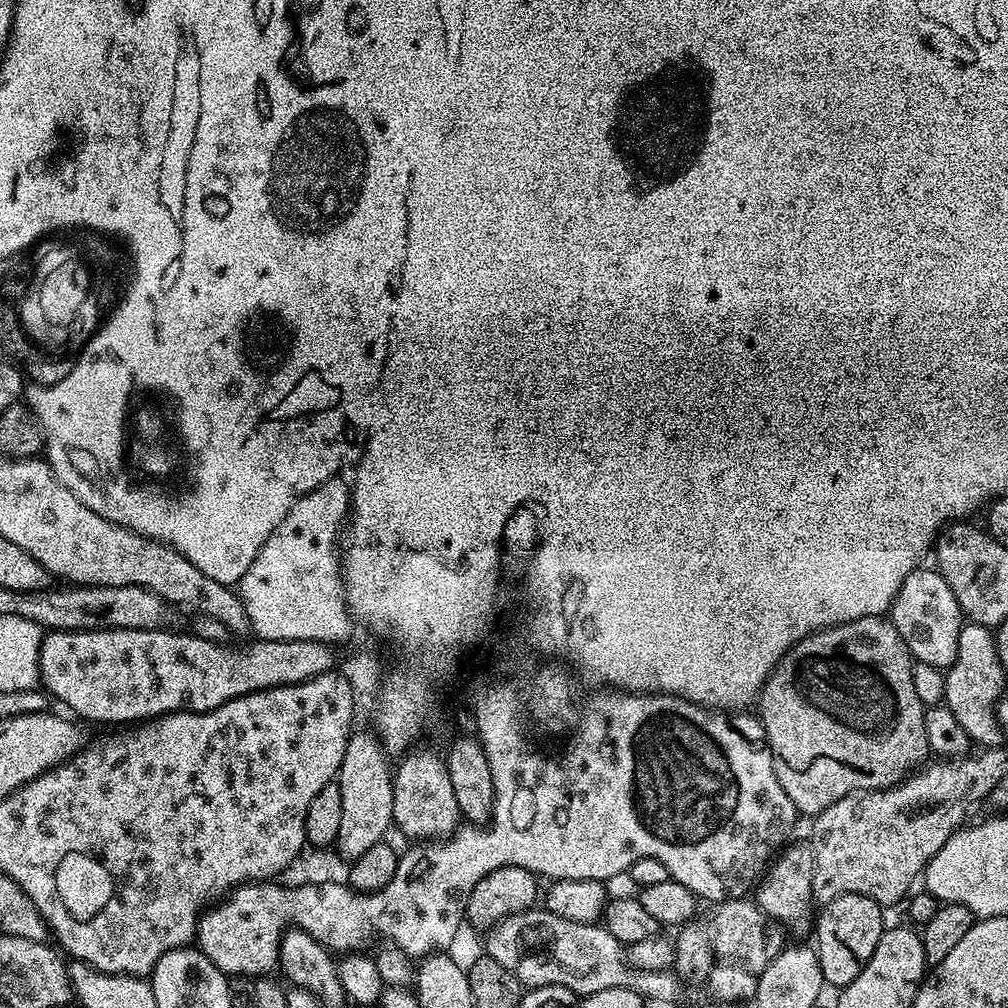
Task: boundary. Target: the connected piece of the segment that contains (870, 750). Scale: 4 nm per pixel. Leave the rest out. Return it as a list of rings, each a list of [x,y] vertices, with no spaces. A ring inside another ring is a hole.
[[[883,615],[868,616],[851,620],[845,624],[835,624],[832,628],[821,628],[805,635],[803,640],[796,643],[786,655],[778,663],[768,676],[768,681],[758,693],[758,705],[760,704],[760,724],[764,727],[764,736],[766,747],[769,754],[772,755],[772,765],[774,766],[774,774],[778,778],[778,782],[782,786],[782,790],[786,790],[786,798],[790,798],[790,802],[794,802],[797,813],[808,815],[808,818],[816,817],[819,812],[826,810],[834,802],[838,802],[844,796],[849,795],[845,788],[794,788],[794,766],[800,766],[802,762],[808,762],[808,754],[826,754],[830,760],[834,760],[836,764],[844,766],[844,762],[850,762],[858,772],[874,778],[874,782],[870,782],[870,790],[883,790],[893,788],[895,784],[901,783],[913,770],[919,769],[925,763],[924,755],[929,755],[928,736],[924,726],[924,710],[925,704],[918,698],[917,691],[914,690],[914,680],[912,678],[912,667],[914,665],[914,657],[908,651],[906,642],[898,634],[898,630],[892,625],[891,619],[885,618]]]

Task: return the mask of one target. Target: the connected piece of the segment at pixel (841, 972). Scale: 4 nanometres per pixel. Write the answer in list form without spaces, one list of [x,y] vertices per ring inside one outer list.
[[[847,892],[841,896],[835,896],[829,904],[823,905],[819,910],[821,912],[820,917],[816,920],[814,951],[820,963],[820,972],[824,975],[825,985],[831,986],[833,984],[834,989],[841,990],[848,983],[854,981],[854,978],[857,978],[864,964],[874,954],[875,947],[878,946],[879,938],[886,929],[884,916],[880,913],[883,912],[882,905],[878,901],[869,898],[869,896]]]

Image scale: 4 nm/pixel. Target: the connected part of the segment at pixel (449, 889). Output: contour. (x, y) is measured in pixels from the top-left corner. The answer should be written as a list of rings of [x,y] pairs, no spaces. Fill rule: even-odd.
[[[460,840],[460,848],[452,848],[452,860],[448,860],[444,868],[436,868],[432,876],[424,876],[424,872],[420,872],[420,876],[411,876],[416,884],[404,884],[400,892],[386,892],[384,889],[357,891],[344,882],[307,884],[301,888],[288,888],[277,882],[242,884],[201,915],[198,947],[214,963],[220,960],[221,972],[228,968],[228,964],[232,964],[232,970],[228,974],[232,978],[237,977],[236,964],[260,964],[260,968],[256,968],[256,978],[267,977],[272,971],[275,973],[280,962],[280,940],[290,926],[309,932],[316,940],[322,941],[325,948],[336,954],[359,953],[367,949],[367,944],[375,938],[376,932],[383,930],[384,924],[388,924],[387,939],[402,949],[409,958],[425,958],[433,953],[443,953],[455,942],[456,935],[460,932],[460,923],[463,925],[466,920],[465,911],[452,908],[452,896],[456,896],[456,892],[464,892],[464,884],[460,884],[460,880],[464,880],[464,876],[472,876],[472,868],[460,868],[460,860],[464,860],[464,856],[472,856],[472,848],[468,848],[468,844]],[[416,892],[420,892],[420,900],[412,900]],[[436,896],[444,896],[444,904],[448,904],[448,908],[432,908],[432,904],[436,904]]]

